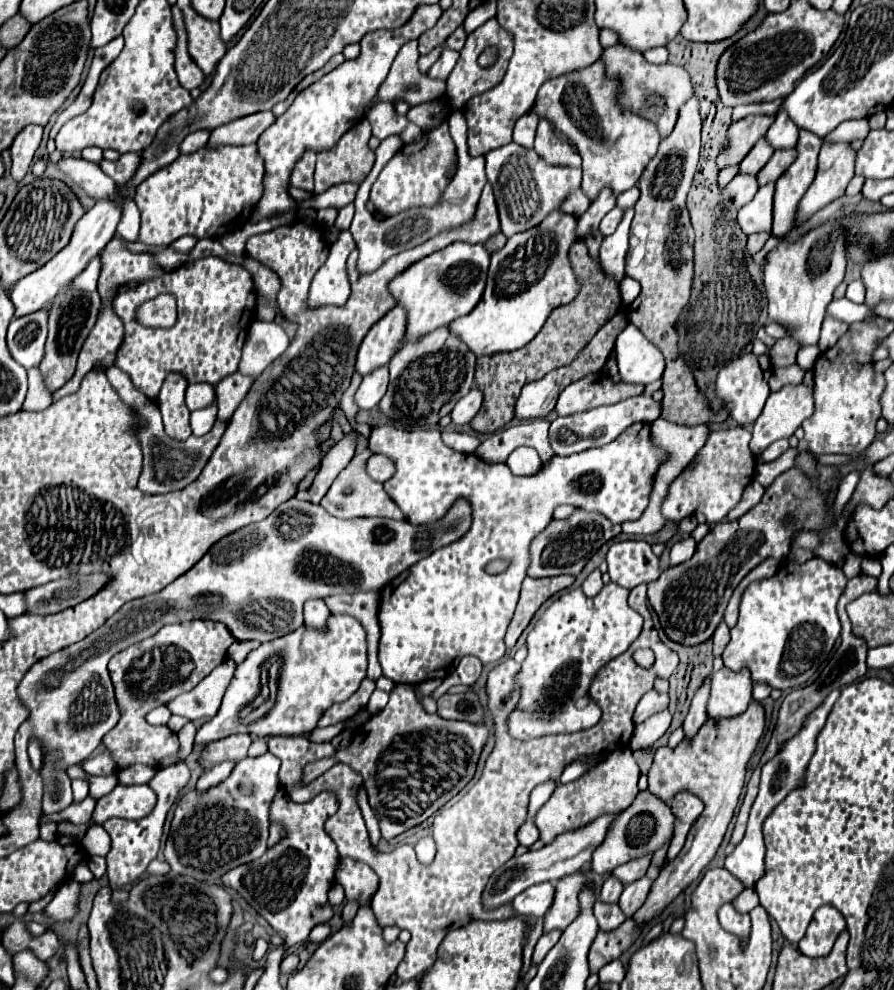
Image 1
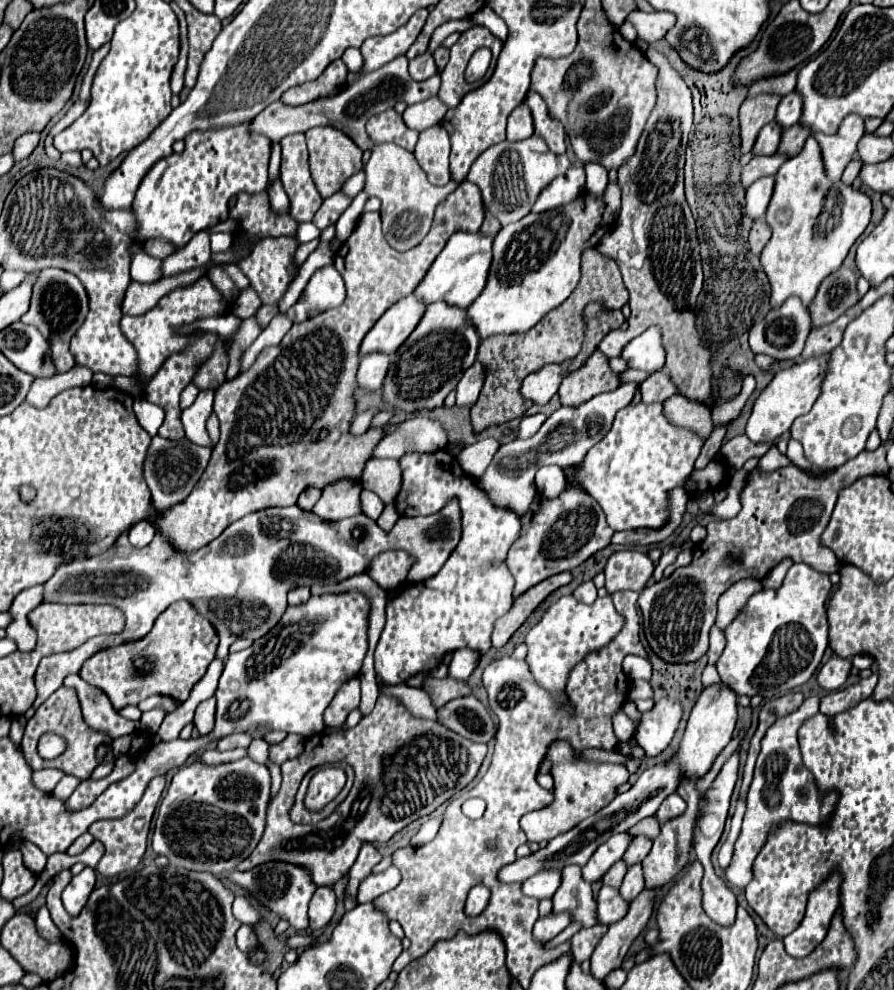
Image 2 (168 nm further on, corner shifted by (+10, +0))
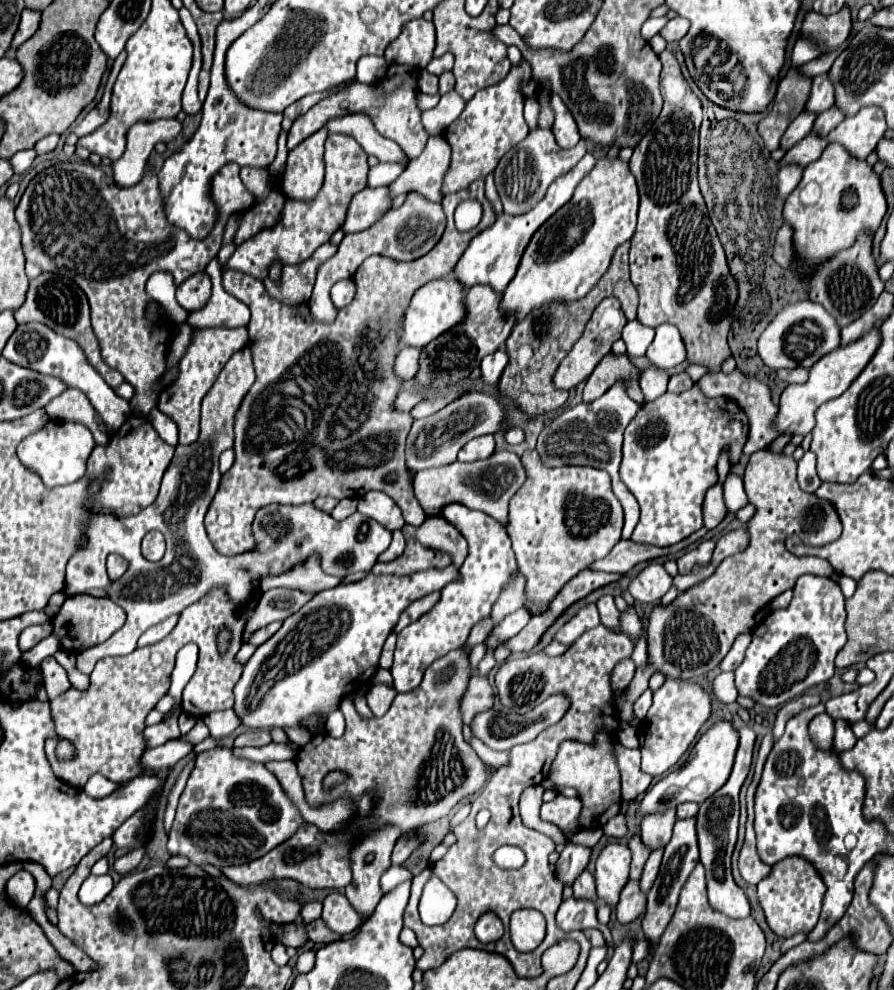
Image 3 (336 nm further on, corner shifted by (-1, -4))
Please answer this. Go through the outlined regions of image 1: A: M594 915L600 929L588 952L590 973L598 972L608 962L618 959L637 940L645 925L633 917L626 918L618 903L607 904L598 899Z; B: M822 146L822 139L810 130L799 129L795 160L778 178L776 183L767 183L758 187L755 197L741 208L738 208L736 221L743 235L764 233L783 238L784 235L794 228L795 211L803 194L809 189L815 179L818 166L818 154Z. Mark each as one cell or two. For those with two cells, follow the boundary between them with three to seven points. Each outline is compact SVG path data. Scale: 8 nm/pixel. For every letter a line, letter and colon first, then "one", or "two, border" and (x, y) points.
A: two, border (626, 918), (617, 927), (608, 932), (599, 929)
B: two, border (774, 183), (771, 209), (772, 233)

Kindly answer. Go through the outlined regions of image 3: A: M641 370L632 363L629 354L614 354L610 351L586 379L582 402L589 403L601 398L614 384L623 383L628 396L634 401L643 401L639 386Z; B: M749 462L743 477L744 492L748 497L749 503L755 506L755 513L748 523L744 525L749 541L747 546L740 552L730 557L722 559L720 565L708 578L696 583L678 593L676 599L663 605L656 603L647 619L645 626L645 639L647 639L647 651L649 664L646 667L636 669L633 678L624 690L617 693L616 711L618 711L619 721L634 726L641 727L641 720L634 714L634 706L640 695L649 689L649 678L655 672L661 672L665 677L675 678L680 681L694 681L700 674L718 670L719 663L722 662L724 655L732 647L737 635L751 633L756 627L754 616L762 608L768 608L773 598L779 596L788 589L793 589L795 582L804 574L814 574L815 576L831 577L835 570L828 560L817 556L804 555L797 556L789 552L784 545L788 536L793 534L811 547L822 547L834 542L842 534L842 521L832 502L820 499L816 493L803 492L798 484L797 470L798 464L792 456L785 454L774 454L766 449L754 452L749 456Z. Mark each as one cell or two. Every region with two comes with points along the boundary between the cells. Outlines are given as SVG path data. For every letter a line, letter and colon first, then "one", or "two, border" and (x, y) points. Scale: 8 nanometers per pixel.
A: one
B: one

